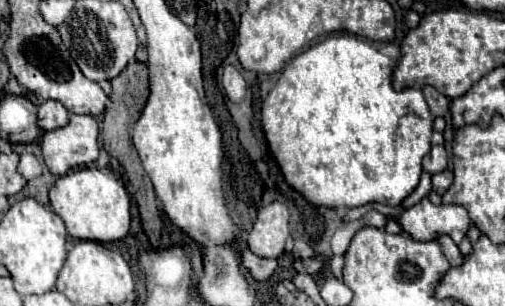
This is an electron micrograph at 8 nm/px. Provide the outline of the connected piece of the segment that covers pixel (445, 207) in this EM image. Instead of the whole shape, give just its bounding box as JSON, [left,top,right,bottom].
[344,198,471,244]

